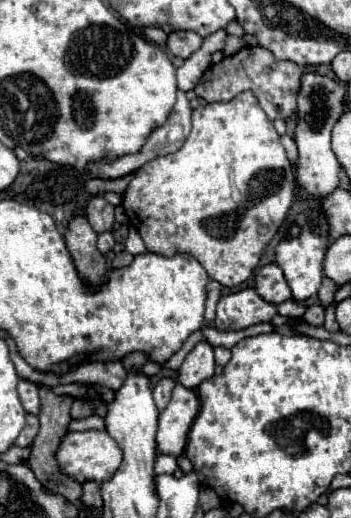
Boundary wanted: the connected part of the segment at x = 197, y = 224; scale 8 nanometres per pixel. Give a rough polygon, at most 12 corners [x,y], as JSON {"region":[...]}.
{"region":[[253,92],[193,110],[123,208],[149,252],[251,276],[295,174]]}

